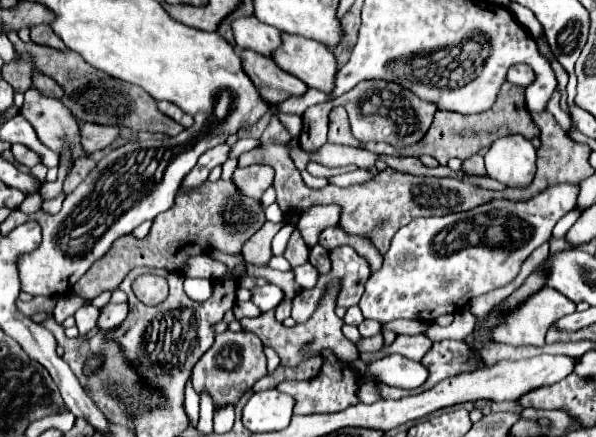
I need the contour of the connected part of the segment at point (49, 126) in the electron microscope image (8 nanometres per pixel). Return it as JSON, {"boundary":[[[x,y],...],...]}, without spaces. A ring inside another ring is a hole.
{"boundary":[[[29,88],[25,92],[25,102],[19,112],[29,120],[39,140],[47,148],[61,152],[61,146],[69,142],[75,160],[85,154],[79,148],[79,126],[61,100],[49,98],[41,94],[37,88]]]}

